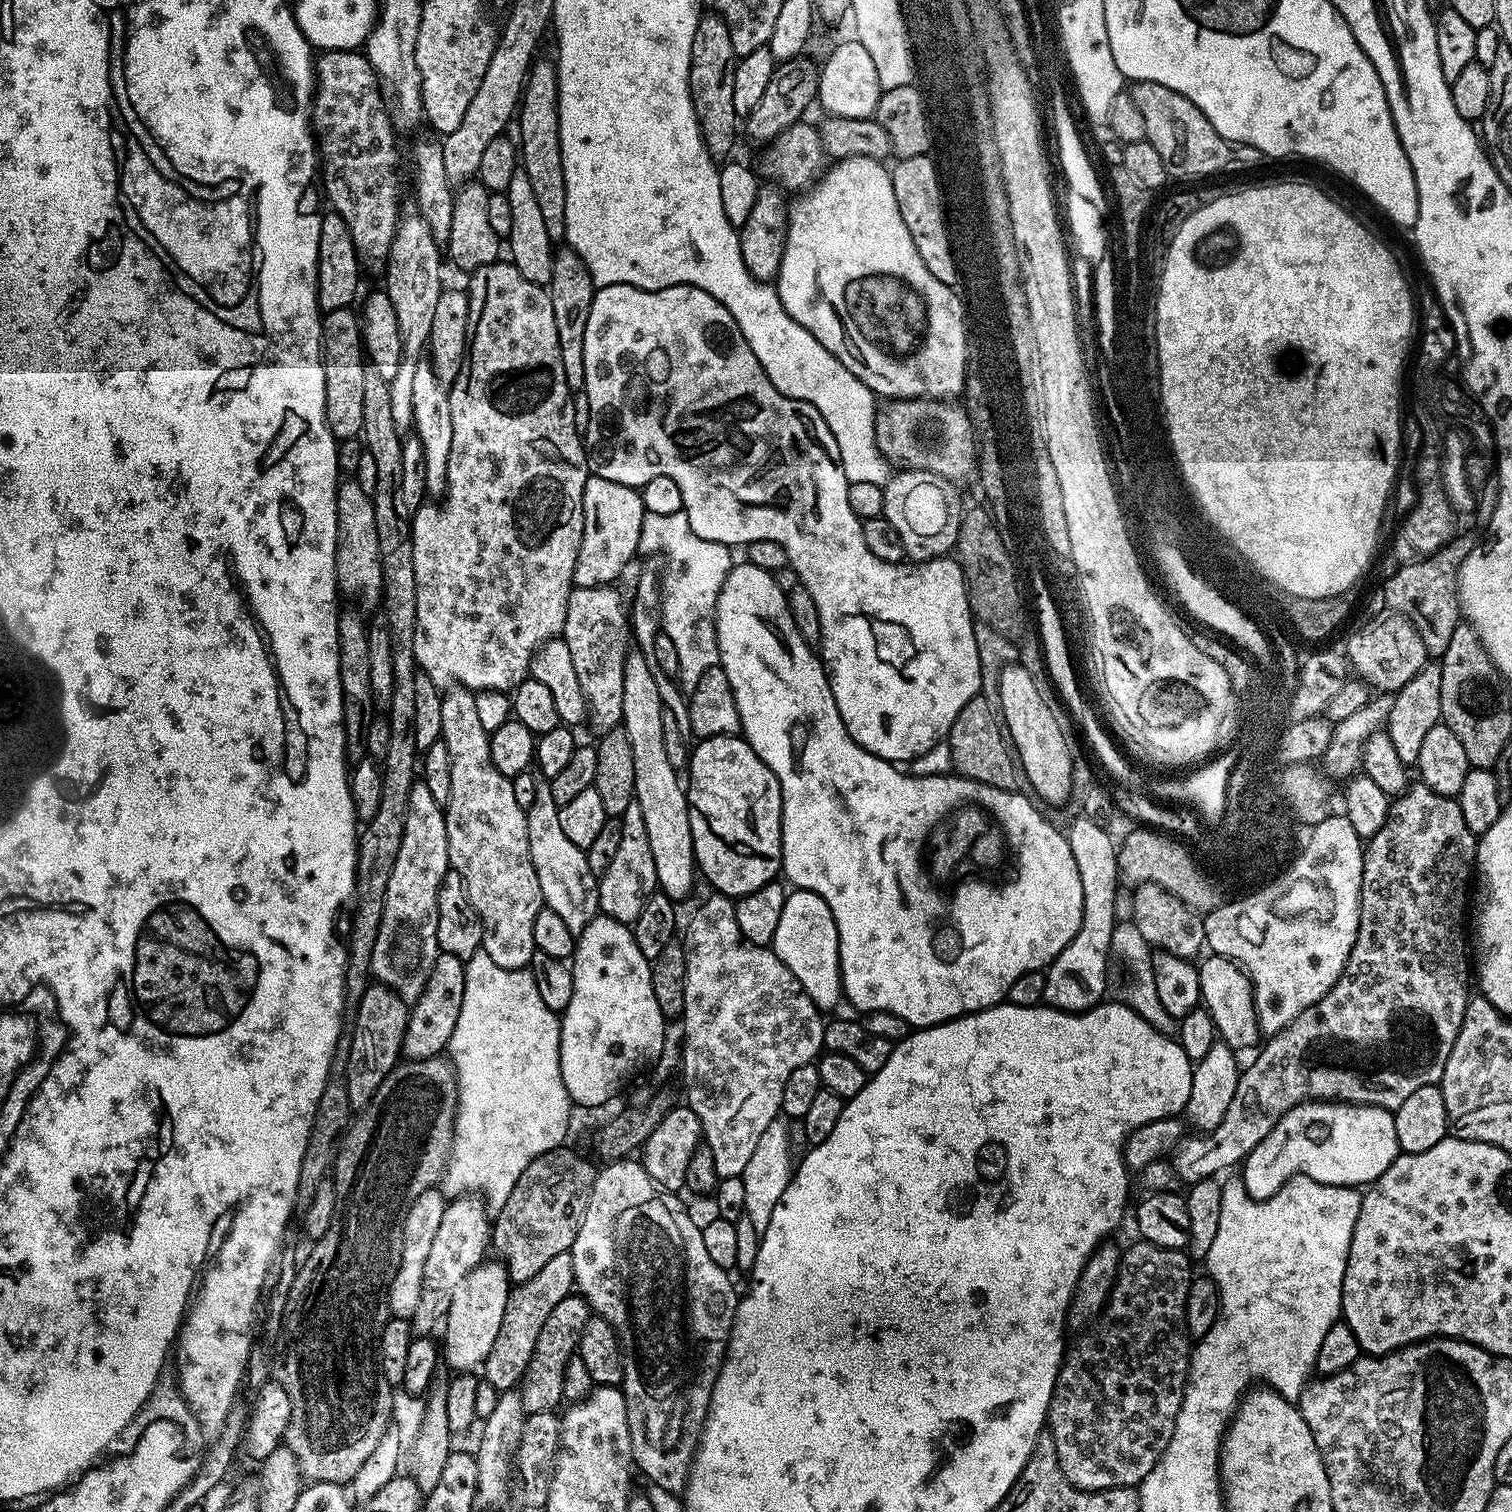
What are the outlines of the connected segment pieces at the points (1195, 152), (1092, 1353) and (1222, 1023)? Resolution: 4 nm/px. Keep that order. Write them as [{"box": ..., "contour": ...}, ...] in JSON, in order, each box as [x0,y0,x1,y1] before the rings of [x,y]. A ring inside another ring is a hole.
[{"box":[1130,80,1262,180],"contour":[[[1141,80],[1131,85],[1130,95],[1134,106],[1142,114],[1146,122],[1146,138],[1162,154],[1162,162],[1166,162],[1169,177],[1180,180],[1196,180],[1199,176],[1212,176],[1215,172],[1224,172],[1233,164],[1236,168],[1252,168],[1262,160],[1260,151],[1249,144],[1233,144],[1222,138],[1214,126],[1182,94],[1162,86],[1158,82]]]},{"box":[1046,1242,1194,1492],"contour":[[[1147,1242],[1139,1243],[1123,1249],[1118,1278],[1114,1282],[1114,1290],[1110,1294],[1108,1304],[1104,1307],[1104,1313],[1100,1319],[1087,1332],[1079,1333],[1075,1337],[1076,1345],[1073,1348],[1071,1345],[1065,1351],[1064,1360],[1060,1364],[1060,1372],[1056,1376],[1056,1385],[1052,1391],[1052,1401],[1048,1407],[1046,1428],[1054,1438],[1054,1446],[1058,1450],[1058,1462],[1071,1484],[1075,1488],[1083,1488],[1086,1492],[1105,1492],[1107,1488],[1136,1488],[1144,1481],[1146,1474],[1150,1474],[1150,1470],[1154,1470],[1154,1466],[1162,1458],[1174,1434],[1174,1422],[1178,1418],[1178,1410],[1182,1406],[1184,1397],[1184,1387],[1188,1381],[1190,1337],[1186,1326],[1186,1298],[1194,1275],[1193,1261],[1183,1251],[1175,1248],[1160,1248],[1156,1244]]]},{"box":[1199,954,1260,1050],"contour":[[[1215,954],[1207,955],[1203,963],[1199,963],[1199,988],[1201,1001],[1214,1018],[1216,1032],[1219,1039],[1230,1045],[1234,1050],[1240,1048],[1248,1048],[1255,1044],[1260,1038],[1259,1024],[1256,1021],[1256,1010],[1253,1002],[1252,985],[1248,975],[1240,967],[1239,964],[1233,963],[1232,960],[1225,956],[1217,956]]]}]

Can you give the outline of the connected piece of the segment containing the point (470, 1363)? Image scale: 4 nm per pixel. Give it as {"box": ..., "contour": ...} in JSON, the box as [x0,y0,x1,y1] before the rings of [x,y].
{"box":[442,1262,510,1373],"contour":[[[483,1262],[466,1274],[457,1296],[450,1303],[450,1310],[442,1324],[444,1344],[442,1340],[443,1359],[457,1373],[472,1372],[483,1365],[490,1354],[490,1346],[494,1346],[494,1338],[498,1338],[498,1330],[502,1326],[502,1314],[506,1310],[506,1302],[510,1291],[508,1269],[503,1263],[489,1264]]]}

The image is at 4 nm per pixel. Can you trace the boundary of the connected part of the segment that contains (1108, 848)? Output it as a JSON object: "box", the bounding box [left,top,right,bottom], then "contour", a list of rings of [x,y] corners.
{"box":[1043,817,1120,1012],"contour":[[[1081,817],[1071,821],[1066,835],[1082,883],[1083,916],[1079,932],[1052,960],[1045,971],[1043,1003],[1064,1012],[1084,1012],[1103,1001],[1111,957],[1111,934],[1117,923],[1114,914],[1114,894],[1120,885],[1117,851],[1108,839],[1105,827]]]}

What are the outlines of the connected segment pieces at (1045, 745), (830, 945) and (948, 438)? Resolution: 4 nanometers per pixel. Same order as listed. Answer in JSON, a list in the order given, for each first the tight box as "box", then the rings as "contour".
[{"box":[1000,662,1073,806],"contour":[[[1019,662],[1007,664],[1000,672],[1000,707],[1006,735],[1026,774],[1032,792],[1048,804],[1064,806],[1071,794],[1071,768],[1073,749],[1068,749],[1064,728],[1052,713],[1052,704],[1042,700],[1036,680]]]},{"box":[771,890,844,1014],"contour":[[[792,890],[784,897],[782,918],[778,922],[778,930],[774,930],[771,950],[802,982],[802,990],[814,1002],[821,1013],[828,1014],[831,1008],[842,1004],[844,987],[840,981],[840,947],[838,946],[838,926],[834,922],[834,914],[830,914],[830,906],[817,892]]]},{"box":[876,400,977,481],"contour":[[[894,400],[884,405],[876,414],[876,445],[889,465],[910,471],[943,472],[946,481],[952,476],[962,476],[968,463],[974,460],[977,443],[974,439],[974,420],[968,417],[956,402],[948,400]]]}]

